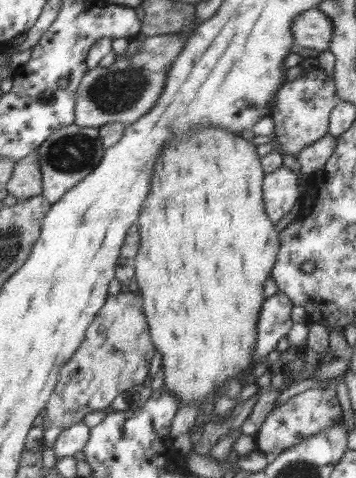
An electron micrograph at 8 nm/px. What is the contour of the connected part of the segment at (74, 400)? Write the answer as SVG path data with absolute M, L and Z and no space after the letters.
M131 291L109 295L95 319L89 323L85 339L68 360L69 366L61 370L61 386L57 386L53 402L45 406L47 414L40 421L44 428L44 447L51 447L65 429L83 422L87 414L103 411L118 394L147 380L155 353L142 297Z

